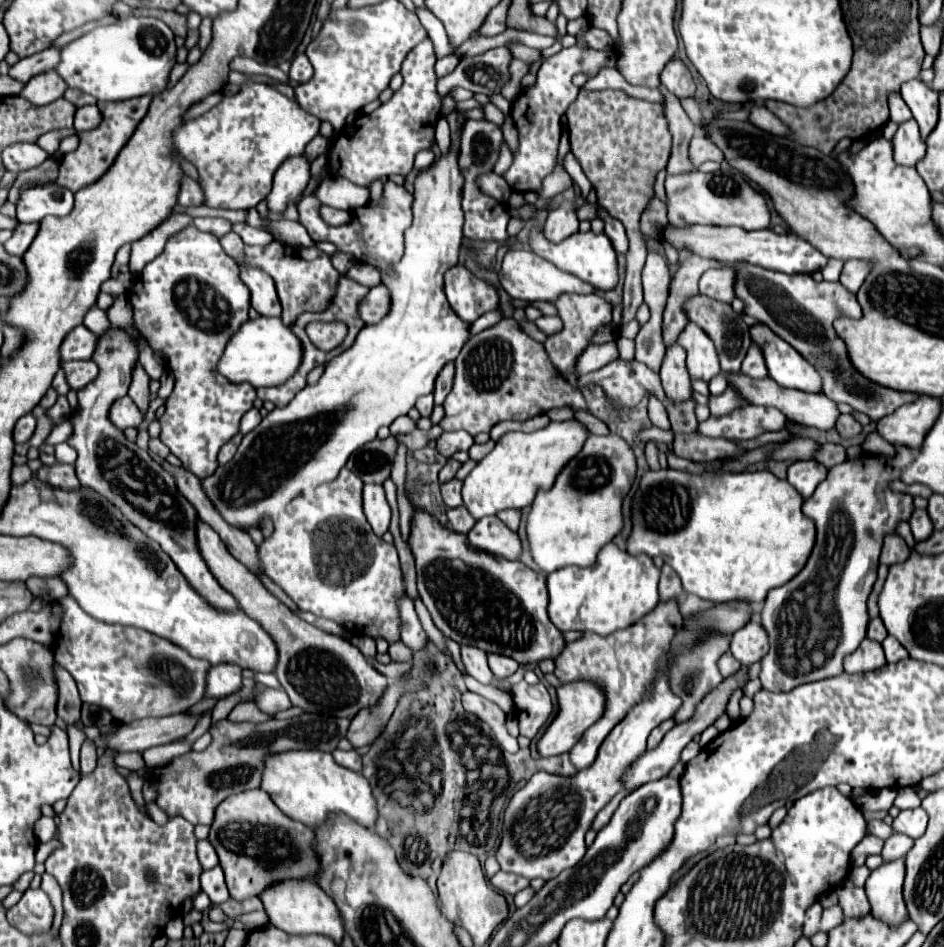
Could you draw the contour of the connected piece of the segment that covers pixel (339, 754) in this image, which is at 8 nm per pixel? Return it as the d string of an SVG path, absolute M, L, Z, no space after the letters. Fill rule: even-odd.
M334 750L332 756L334 756L334 760L336 760L338 764L342 764L344 768L350 768L350 770L354 770L354 772L362 772L362 758L360 758L360 754L358 754L356 750L348 750L348 752L344 752L344 750Z

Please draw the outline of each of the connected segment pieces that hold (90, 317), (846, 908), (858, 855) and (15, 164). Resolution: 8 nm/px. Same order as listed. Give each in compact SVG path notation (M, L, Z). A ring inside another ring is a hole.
M92 306L92 308L88 310L88 314L84 316L84 322L82 322L82 324L84 324L90 332L94 332L96 336L104 334L104 332L110 328L110 320L108 320L106 312L100 310L98 306Z
M844 880L842 884L838 884L836 894L838 894L838 902L842 906L844 916L858 918L870 912L870 904L868 904L868 896L864 888L854 886L850 880Z
M866 834L866 838L852 850L852 864L854 866L862 866L864 860L870 856L870 854L880 854L884 842L872 834Z
M18 142L10 144L2 150L2 162L6 170L10 172L24 172L30 168L40 166L48 158L48 152L44 152L40 146L32 142Z

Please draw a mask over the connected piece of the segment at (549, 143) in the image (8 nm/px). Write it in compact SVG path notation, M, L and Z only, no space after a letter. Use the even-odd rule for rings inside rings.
M578 46L562 48L558 54L546 58L538 70L538 80L532 88L520 92L520 96L512 102L512 120L518 130L518 148L514 152L512 166L504 172L504 180L516 192L538 190L540 182L556 168L558 154L558 136L560 136L560 118L566 108L576 100L578 88L572 84L572 76L578 72L586 72L596 76L602 66L614 66L612 52L598 50L582 50Z

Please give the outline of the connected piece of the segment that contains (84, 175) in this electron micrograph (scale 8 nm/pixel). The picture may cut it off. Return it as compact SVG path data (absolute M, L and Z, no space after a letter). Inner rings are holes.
M140 96L134 100L124 100L124 102L106 102L106 104L98 104L104 106L104 122L100 124L100 128L88 130L80 136L80 146L74 152L68 152L60 166L58 166L58 176L56 180L52 180L58 186L64 186L72 192L78 192L84 186L94 184L96 180L100 180L108 168L114 164L118 152L122 150L122 146L130 140L130 136L134 134L136 126L142 122L142 118L148 112L152 96Z

